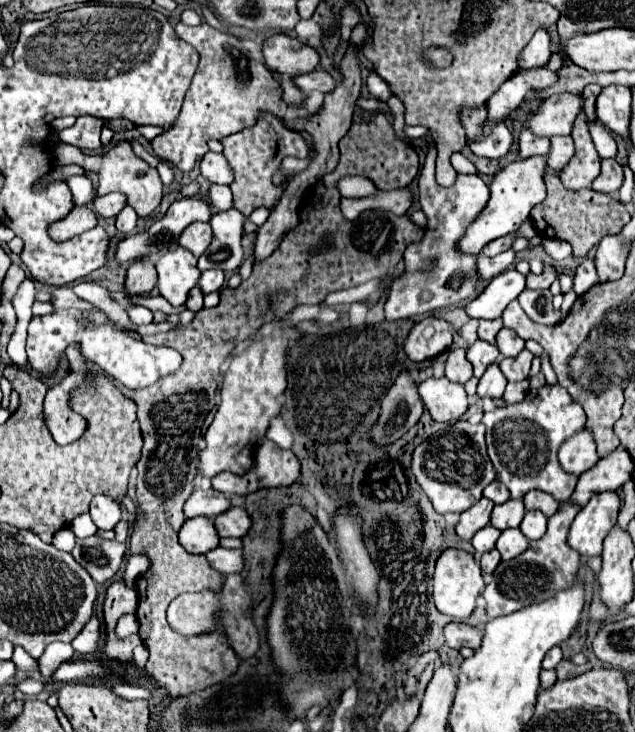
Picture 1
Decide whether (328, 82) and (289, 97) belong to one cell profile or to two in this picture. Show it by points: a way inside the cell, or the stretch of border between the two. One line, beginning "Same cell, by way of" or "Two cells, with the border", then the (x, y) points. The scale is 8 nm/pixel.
Two cells, with the border (291, 78), (291, 80), (294, 82), (294, 85), (298, 87), (298, 89), (303, 93)

